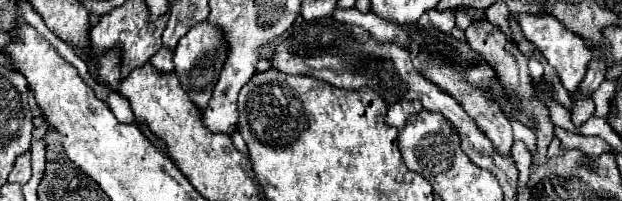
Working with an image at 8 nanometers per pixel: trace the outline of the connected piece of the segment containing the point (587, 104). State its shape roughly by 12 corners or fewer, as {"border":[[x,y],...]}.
{"border":[[572,98],[572,122],[580,128],[594,114],[594,100],[582,98]]}

